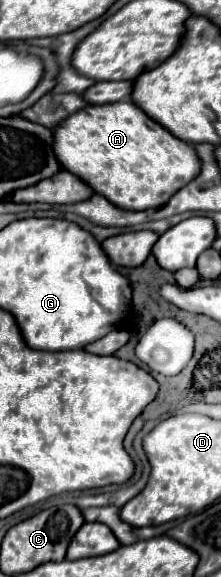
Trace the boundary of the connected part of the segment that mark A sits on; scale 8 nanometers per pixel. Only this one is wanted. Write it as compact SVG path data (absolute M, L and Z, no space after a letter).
M134 101L88 105L56 127L54 145L56 157L66 171L78 175L114 205L132 211L162 207L180 187L188 185L202 167L192 143L174 137Z

